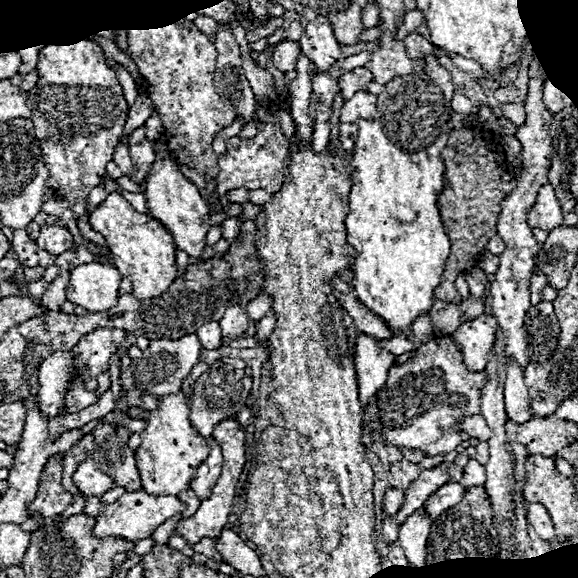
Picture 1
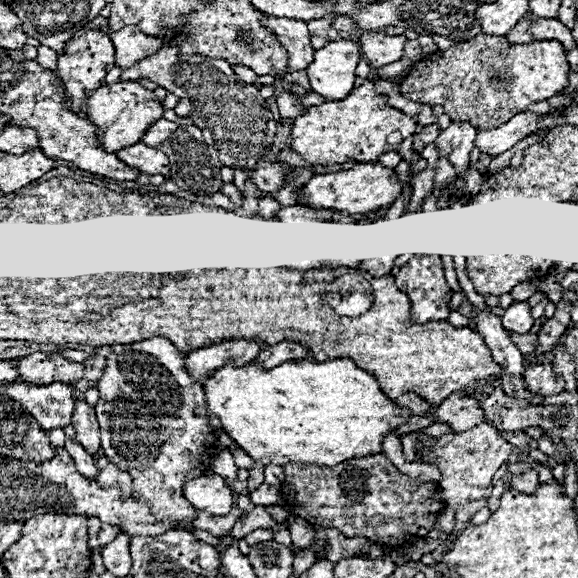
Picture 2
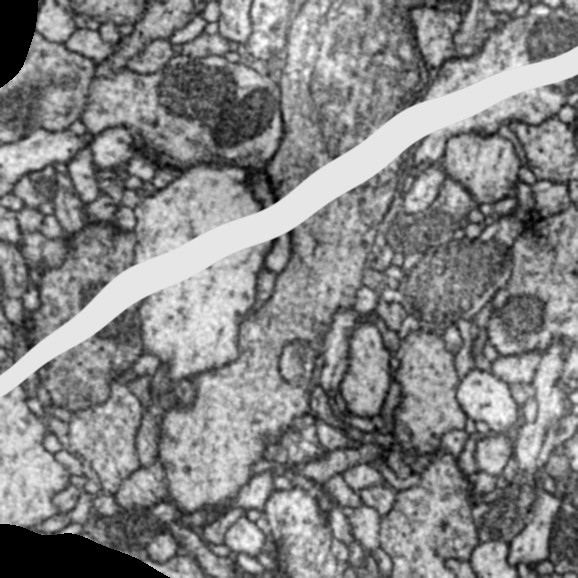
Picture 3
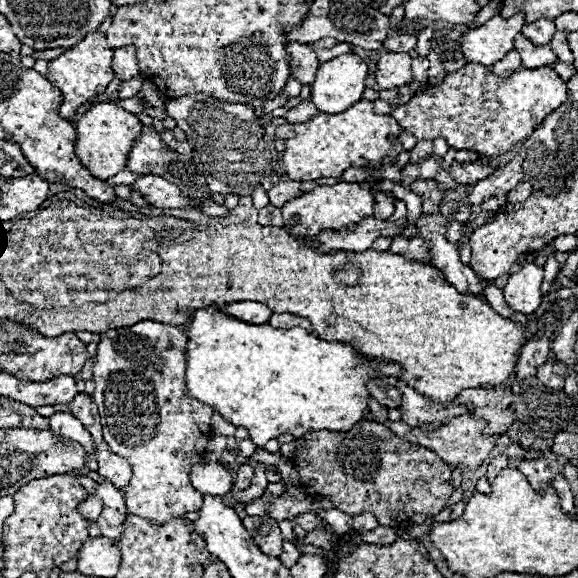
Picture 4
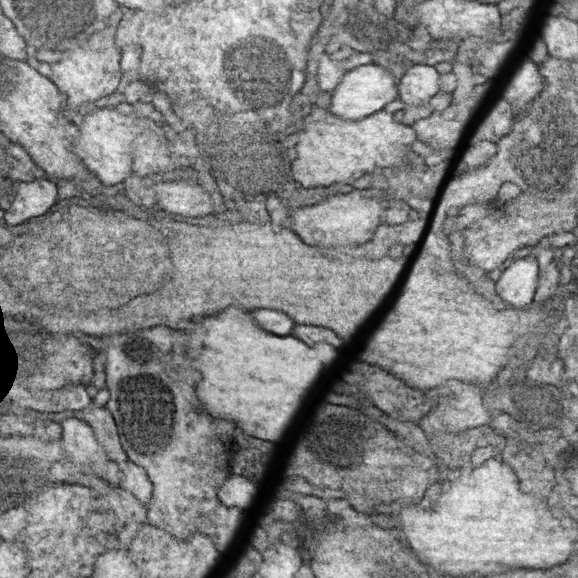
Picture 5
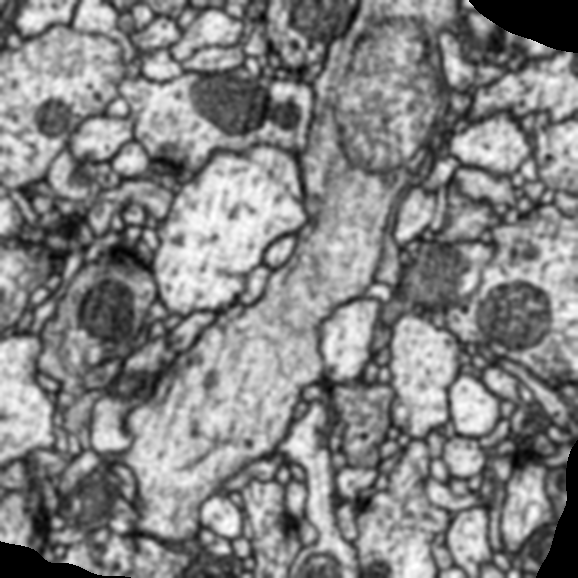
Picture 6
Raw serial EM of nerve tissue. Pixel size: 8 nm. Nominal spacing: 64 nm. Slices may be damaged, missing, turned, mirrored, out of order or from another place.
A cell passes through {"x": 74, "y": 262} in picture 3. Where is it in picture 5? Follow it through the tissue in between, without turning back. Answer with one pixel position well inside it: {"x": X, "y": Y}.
{"x": 333, "y": 447}

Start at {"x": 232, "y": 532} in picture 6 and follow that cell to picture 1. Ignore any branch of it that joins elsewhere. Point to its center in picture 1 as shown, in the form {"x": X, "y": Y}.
{"x": 286, "y": 56}

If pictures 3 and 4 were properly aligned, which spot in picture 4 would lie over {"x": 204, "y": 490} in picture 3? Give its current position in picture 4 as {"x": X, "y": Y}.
{"x": 484, "y": 344}

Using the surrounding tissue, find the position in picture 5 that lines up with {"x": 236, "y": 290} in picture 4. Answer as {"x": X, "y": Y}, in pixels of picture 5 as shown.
{"x": 253, "y": 299}

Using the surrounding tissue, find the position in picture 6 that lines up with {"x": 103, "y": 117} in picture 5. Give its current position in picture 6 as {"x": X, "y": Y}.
{"x": 515, "y": 157}

